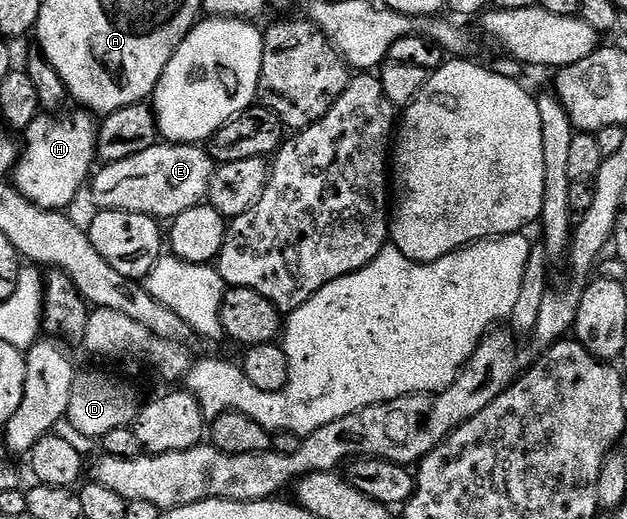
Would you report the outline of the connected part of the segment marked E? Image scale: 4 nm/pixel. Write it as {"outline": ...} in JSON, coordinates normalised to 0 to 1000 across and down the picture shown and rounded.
{"outline":[[[252,276],[214,303],[163,320],[147,347],[148,383],[163,405],[222,408],[270,426],[329,385],[344,324],[332,289],[322,281]]]}

